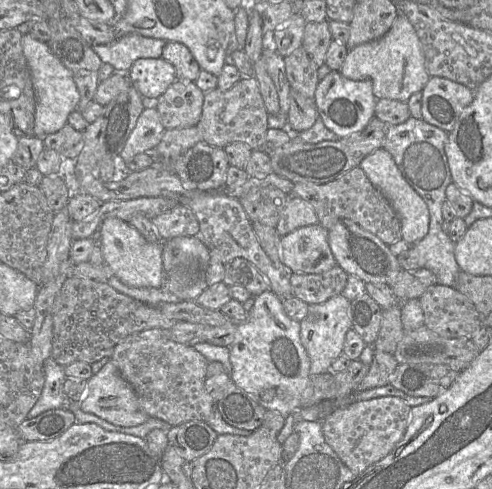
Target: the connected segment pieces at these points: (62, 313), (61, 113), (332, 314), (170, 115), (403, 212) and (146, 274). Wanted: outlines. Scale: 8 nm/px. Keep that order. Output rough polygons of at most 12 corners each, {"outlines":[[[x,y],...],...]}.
{"outlines":[[[69,276],[53,306],[62,366],[111,357],[177,321],[108,282]],[[31,34],[21,45],[36,96],[33,135],[67,124],[80,94],[72,72]],[[351,302],[310,304],[300,321],[311,377],[343,352]],[[176,79],[155,102],[165,130],[196,126],[204,95]],[[384,148],[359,167],[383,193],[411,245],[429,230],[428,206]],[[106,218],[104,261],[132,287],[164,285],[164,243]]]}

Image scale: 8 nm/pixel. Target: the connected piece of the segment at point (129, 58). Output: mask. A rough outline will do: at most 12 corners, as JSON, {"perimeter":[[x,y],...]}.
{"perimeter":[[128,33],[91,45],[126,73],[140,58],[162,58],[167,41]]}

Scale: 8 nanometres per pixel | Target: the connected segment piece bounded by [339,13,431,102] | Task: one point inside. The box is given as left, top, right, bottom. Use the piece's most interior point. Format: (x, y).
(395, 63)

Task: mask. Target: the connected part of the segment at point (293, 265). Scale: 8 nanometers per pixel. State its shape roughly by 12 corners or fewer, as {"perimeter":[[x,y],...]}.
{"perimeter":[[319,223],[280,239],[293,273],[319,274],[337,263]]}

